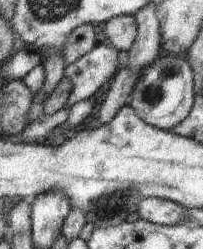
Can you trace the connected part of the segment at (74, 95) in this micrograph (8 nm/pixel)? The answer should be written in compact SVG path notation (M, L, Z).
M98 43L88 54L66 66L70 94L64 107L96 97L118 72L118 53L111 44Z

